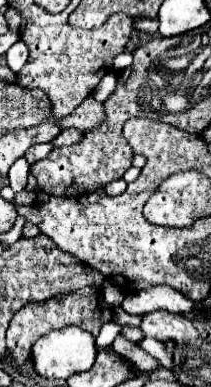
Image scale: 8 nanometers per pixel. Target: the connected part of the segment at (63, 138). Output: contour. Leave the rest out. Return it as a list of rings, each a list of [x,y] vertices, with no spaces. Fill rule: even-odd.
[[[65,128],[65,130],[61,130],[61,134],[53,140],[53,146],[59,148],[59,146],[71,146],[71,144],[77,144],[77,142],[81,142],[83,134],[85,134],[85,132],[79,130],[79,128]]]

